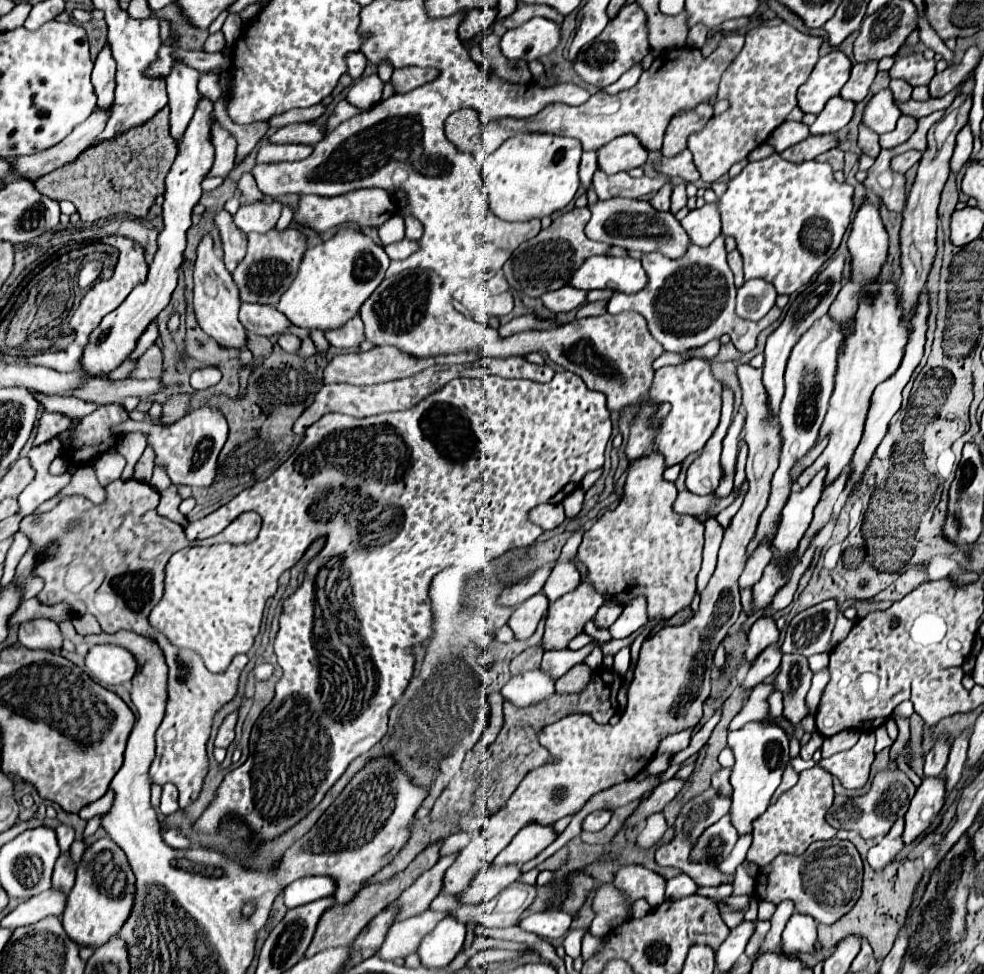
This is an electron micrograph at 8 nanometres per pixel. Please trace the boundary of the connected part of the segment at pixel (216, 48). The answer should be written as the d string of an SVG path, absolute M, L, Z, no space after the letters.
M214 32L214 34L208 36L204 50L206 50L206 52L220 52L224 46L226 46L224 34L222 34L222 32Z

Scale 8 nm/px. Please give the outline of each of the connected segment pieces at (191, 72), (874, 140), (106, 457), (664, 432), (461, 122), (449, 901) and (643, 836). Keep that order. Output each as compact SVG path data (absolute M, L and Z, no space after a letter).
M174 64L172 72L166 78L168 84L168 106L170 106L170 130L174 132L174 138L180 140L182 132L186 130L186 124L192 120L196 104L200 100L200 92L196 88L198 84L198 70L190 68L188 64Z
M860 128L858 148L860 148L864 154L868 154L868 156L872 156L872 158L876 158L876 156L880 154L880 146L878 146L878 134L868 132L866 128Z
M104 452L94 464L98 482L102 486L106 486L106 484L118 480L122 470L124 470L124 466L126 466L126 460L124 460L124 456L120 452Z
M692 358L678 366L664 366L656 370L652 384L652 402L670 402L672 410L666 416L664 424L658 430L654 430L650 422L650 416L654 414L654 404L642 406L632 422L626 454L628 460L634 460L658 448L658 452L662 452L666 458L666 466L672 466L682 462L688 454L700 452L714 434L714 428L718 428L722 410L722 384L714 380L710 364L706 360Z
M462 108L448 116L446 136L458 146L458 150L472 152L476 148L480 128L480 114L474 108Z
M440 893L430 904L430 909L434 911L449 911L459 907L459 902L453 895L443 895Z
M662 812L650 816L650 818L646 820L646 828L640 832L640 836L638 836L638 840L636 840L636 846L642 848L642 850L652 848L654 844L658 844L658 842L662 840L666 828L668 828L668 824L666 824Z

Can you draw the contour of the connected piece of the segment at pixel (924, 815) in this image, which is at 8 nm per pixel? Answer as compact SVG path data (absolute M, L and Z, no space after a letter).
M942 776L924 778L904 816L904 834L902 834L904 844L914 842L934 822L942 806L944 806Z

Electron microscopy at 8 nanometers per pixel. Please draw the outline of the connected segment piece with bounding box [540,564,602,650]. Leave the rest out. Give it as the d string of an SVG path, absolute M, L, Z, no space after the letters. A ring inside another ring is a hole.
M580 564L578 570L582 574L580 586L574 592L566 594L562 600L556 600L549 605L545 631L540 642L544 650L564 650L574 636L584 632L586 622L590 622L602 606L602 596L598 596L598 592L590 588L586 572ZM562 604L566 606L564 610Z

